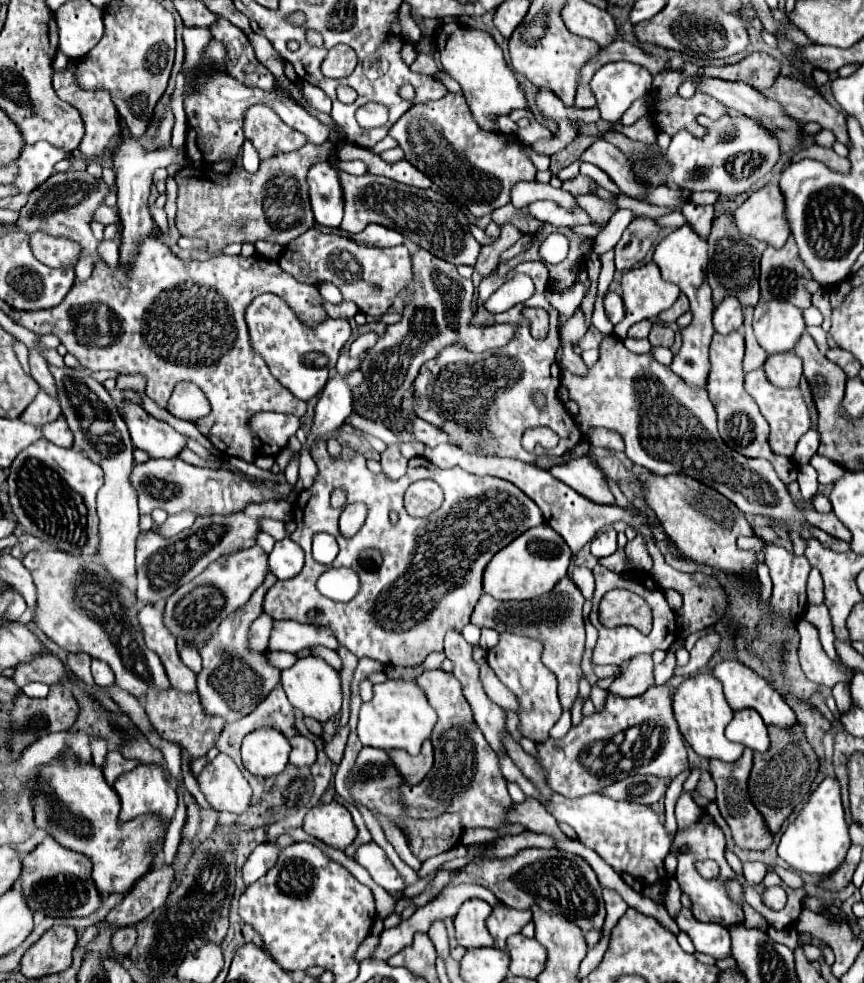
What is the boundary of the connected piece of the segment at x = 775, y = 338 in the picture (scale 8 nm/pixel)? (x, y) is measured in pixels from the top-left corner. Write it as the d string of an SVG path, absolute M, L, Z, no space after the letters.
M759 302L753 312L753 330L767 354L793 350L805 332L803 314L789 302Z

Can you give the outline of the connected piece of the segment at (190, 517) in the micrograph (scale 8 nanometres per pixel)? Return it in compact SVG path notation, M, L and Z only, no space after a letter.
M185 510L185 512L181 512L181 514L169 516L169 518L165 520L165 524L155 526L155 528L157 528L163 536L175 536L177 532L181 532L181 530L189 528L189 526L195 522L195 518L197 518L197 514L195 514L195 512Z

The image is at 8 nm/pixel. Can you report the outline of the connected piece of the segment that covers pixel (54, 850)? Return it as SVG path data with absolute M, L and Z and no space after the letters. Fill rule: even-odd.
M47 836L33 852L23 856L21 876L17 878L13 888L23 892L33 912L43 912L45 916L53 918L89 916L101 906L101 896L91 880L89 858L83 858L83 854L59 846L51 836ZM87 868L89 868L89 880L87 880Z

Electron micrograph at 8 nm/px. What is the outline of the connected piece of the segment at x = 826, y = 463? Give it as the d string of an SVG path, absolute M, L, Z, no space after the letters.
M815 454L813 458L811 458L811 466L817 470L817 474L819 474L819 484L833 484L837 478L841 478L841 474L843 474L843 468L841 466L837 466L837 464L833 464L829 458L823 458L823 456L819 456L819 454Z

